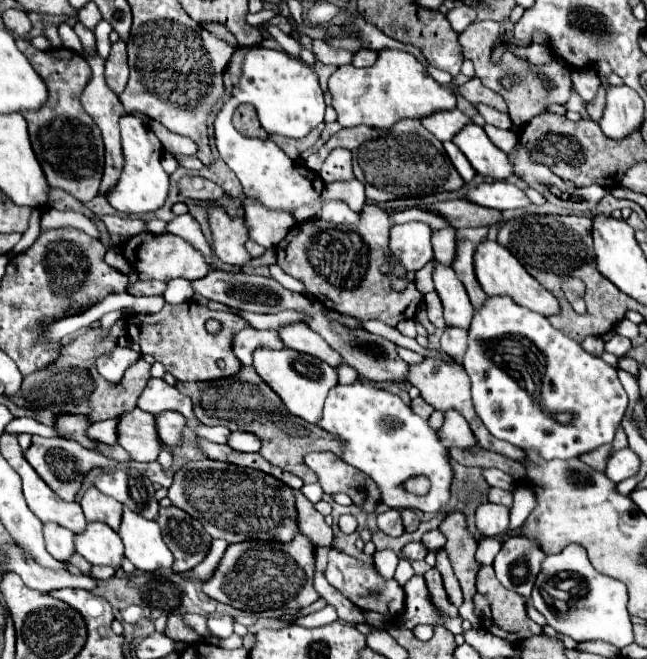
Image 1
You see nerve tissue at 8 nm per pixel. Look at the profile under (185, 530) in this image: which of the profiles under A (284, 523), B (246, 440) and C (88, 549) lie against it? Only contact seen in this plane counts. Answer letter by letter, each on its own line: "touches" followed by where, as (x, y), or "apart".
A: touches (194, 518)
B: apart
C: apart

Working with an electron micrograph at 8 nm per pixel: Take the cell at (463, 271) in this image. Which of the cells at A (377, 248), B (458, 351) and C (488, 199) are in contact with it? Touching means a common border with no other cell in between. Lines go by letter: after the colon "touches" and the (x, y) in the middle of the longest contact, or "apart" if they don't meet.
A: apart
B: apart
C: apart

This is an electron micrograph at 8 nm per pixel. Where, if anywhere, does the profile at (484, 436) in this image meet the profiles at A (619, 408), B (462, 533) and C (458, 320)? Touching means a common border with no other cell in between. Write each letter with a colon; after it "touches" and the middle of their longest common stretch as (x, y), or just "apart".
A: touches (473, 404)
B: apart
C: apart

